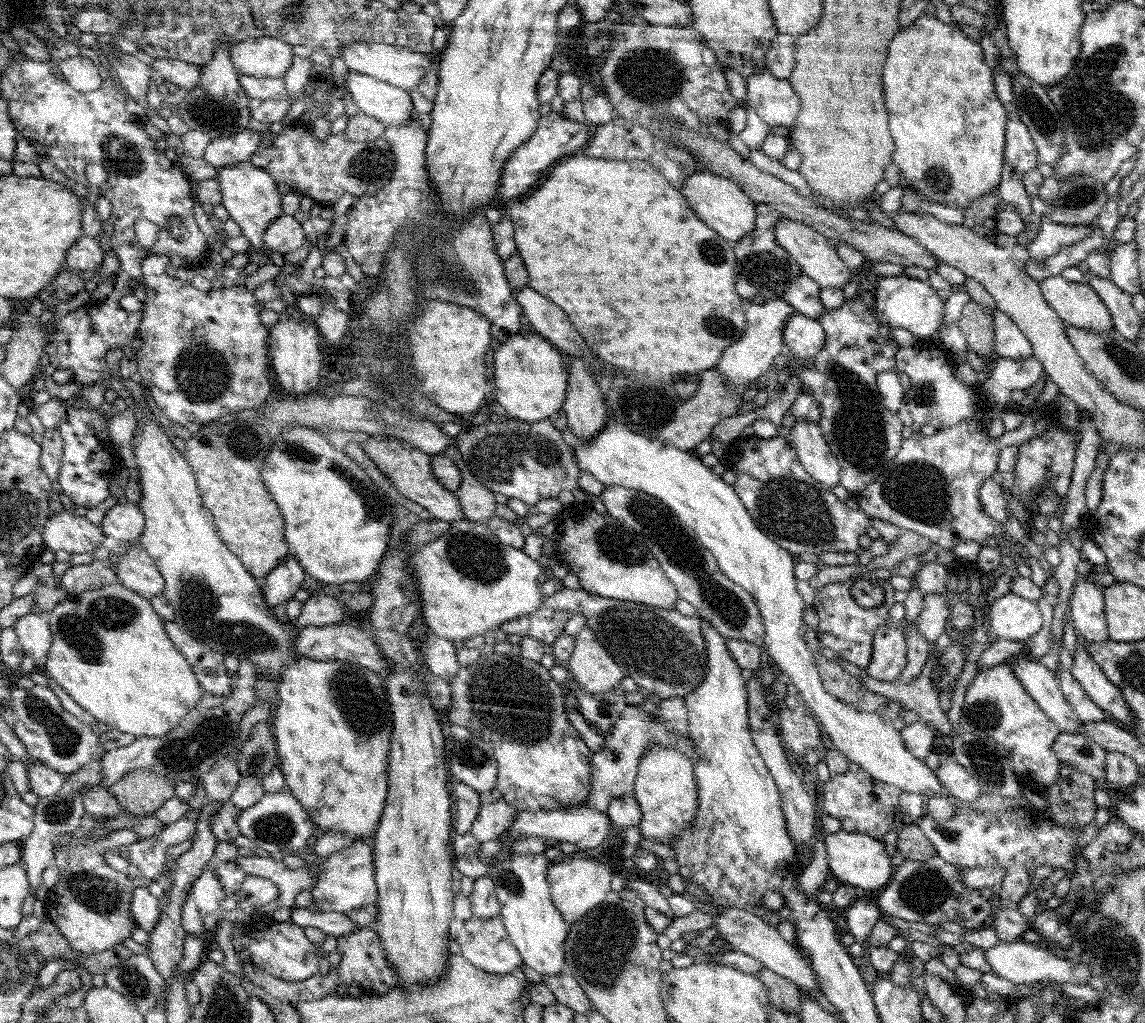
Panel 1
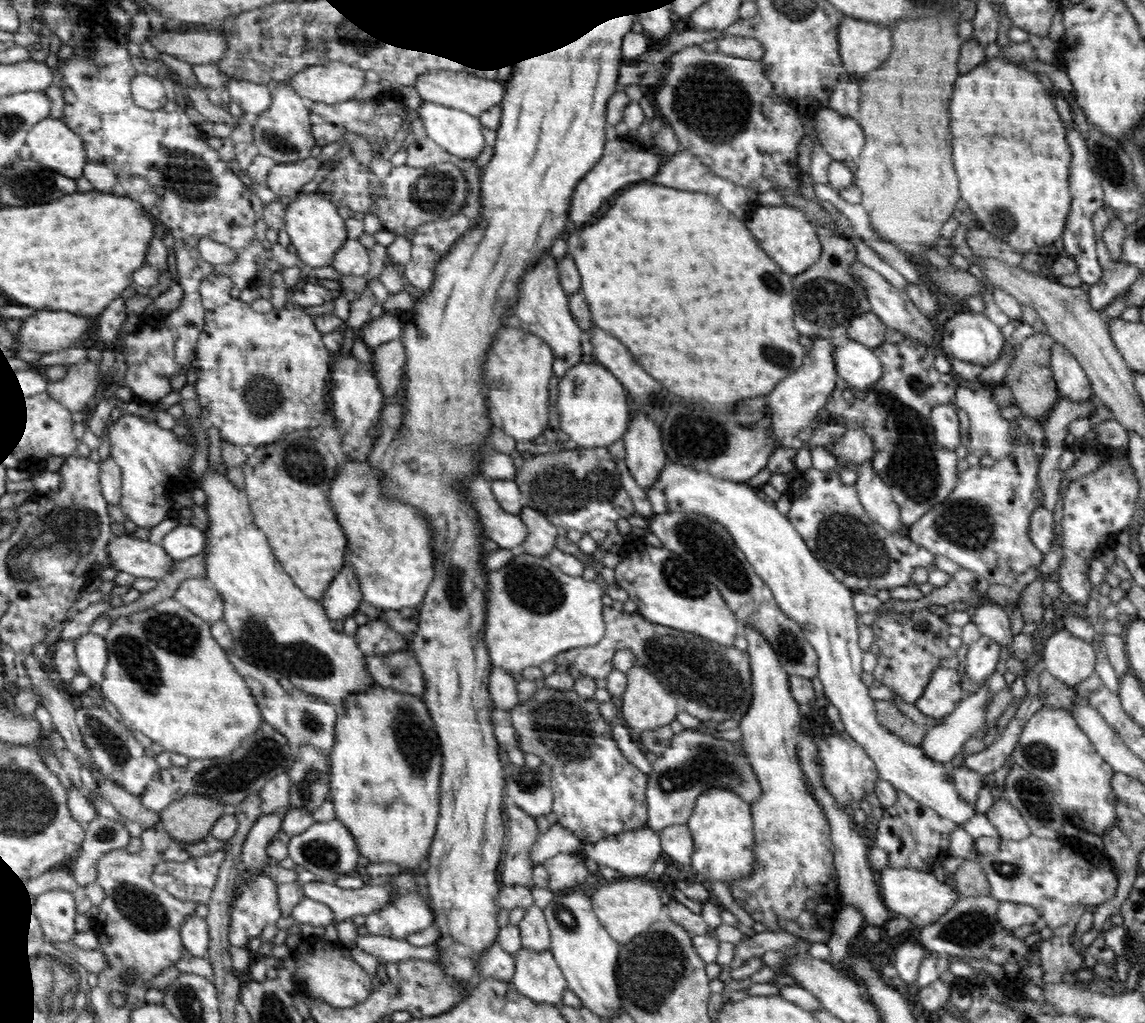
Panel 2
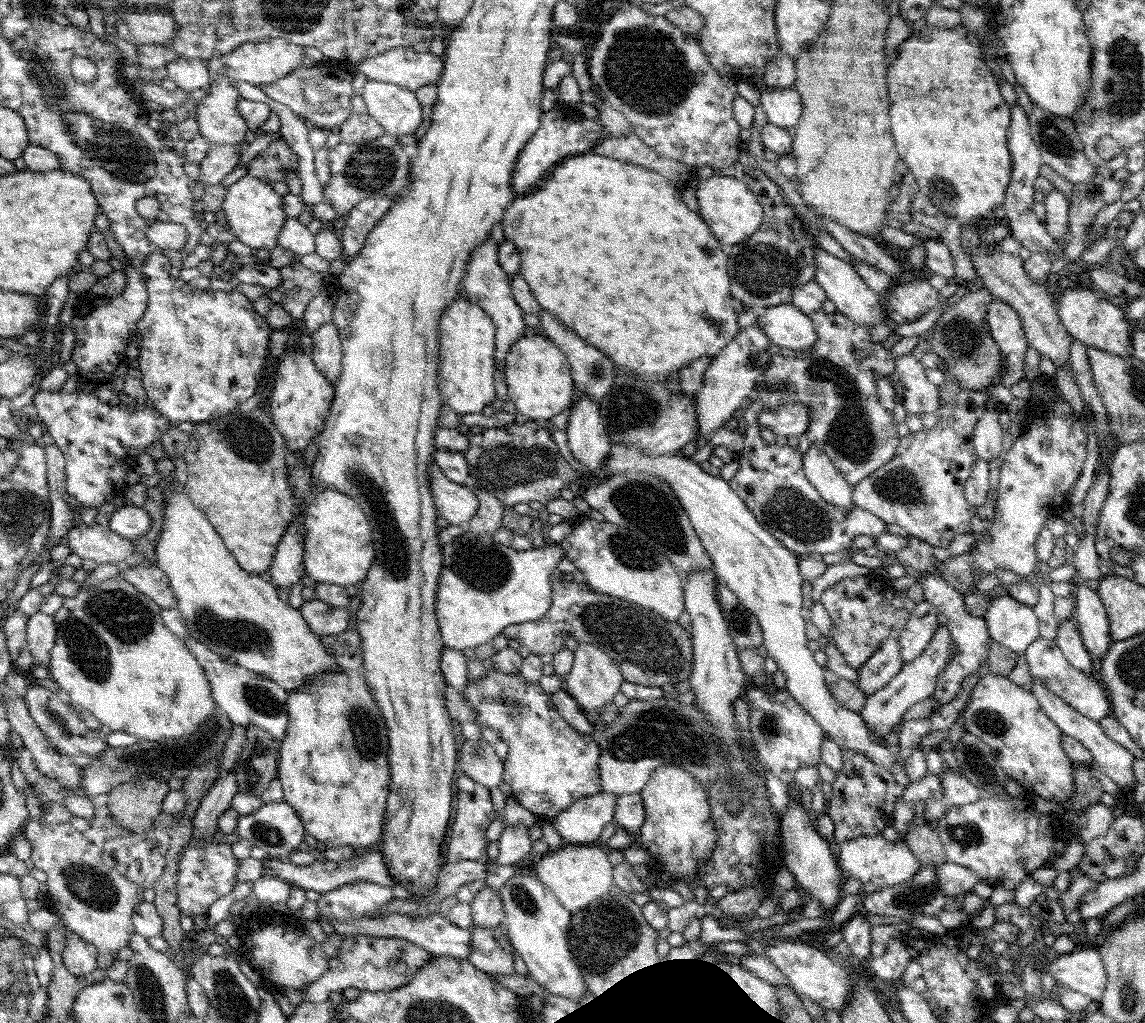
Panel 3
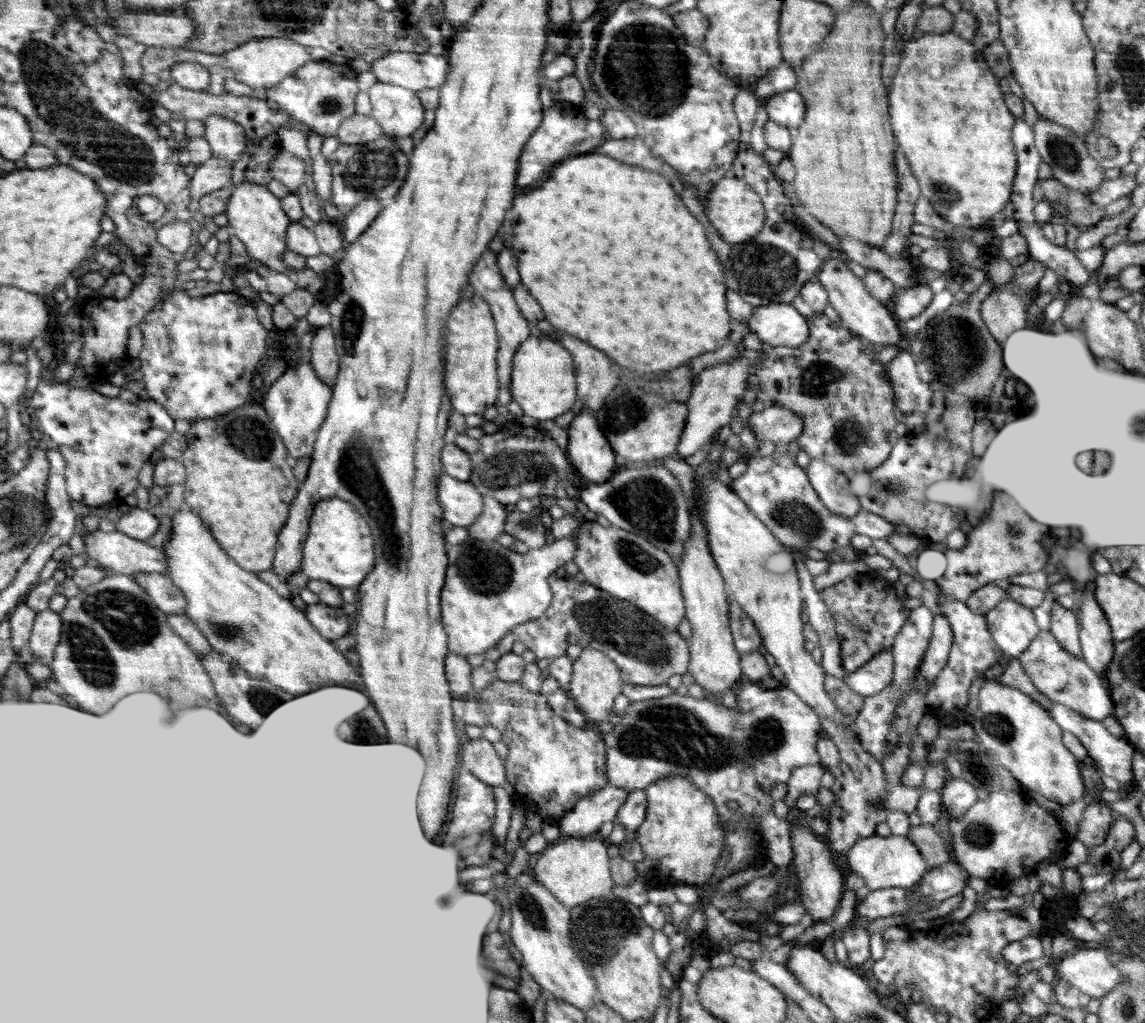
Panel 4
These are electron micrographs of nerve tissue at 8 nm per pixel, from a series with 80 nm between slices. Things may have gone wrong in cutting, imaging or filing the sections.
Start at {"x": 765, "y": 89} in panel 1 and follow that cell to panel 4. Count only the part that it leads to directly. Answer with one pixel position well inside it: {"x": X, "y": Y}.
{"x": 788, "y": 109}

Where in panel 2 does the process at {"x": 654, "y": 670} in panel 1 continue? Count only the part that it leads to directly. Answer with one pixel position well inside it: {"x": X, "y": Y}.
{"x": 712, "y": 681}

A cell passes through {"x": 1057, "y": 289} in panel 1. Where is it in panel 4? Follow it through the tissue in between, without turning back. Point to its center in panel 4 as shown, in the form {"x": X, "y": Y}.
{"x": 1105, "y": 330}

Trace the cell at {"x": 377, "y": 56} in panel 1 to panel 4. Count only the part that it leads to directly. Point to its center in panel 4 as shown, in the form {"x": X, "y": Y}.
{"x": 416, "y": 71}

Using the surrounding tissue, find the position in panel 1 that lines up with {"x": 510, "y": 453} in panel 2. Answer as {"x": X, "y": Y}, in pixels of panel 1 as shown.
{"x": 452, "y": 426}

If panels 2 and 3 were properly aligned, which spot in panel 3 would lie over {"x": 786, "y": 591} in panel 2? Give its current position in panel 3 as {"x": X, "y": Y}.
{"x": 730, "y": 559}

